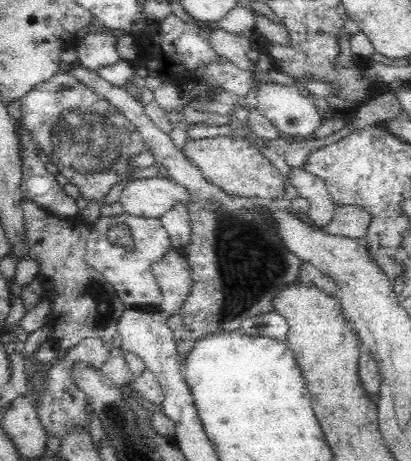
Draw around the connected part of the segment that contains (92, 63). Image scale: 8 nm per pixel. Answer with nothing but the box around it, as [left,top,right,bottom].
[76,32,120,72]

